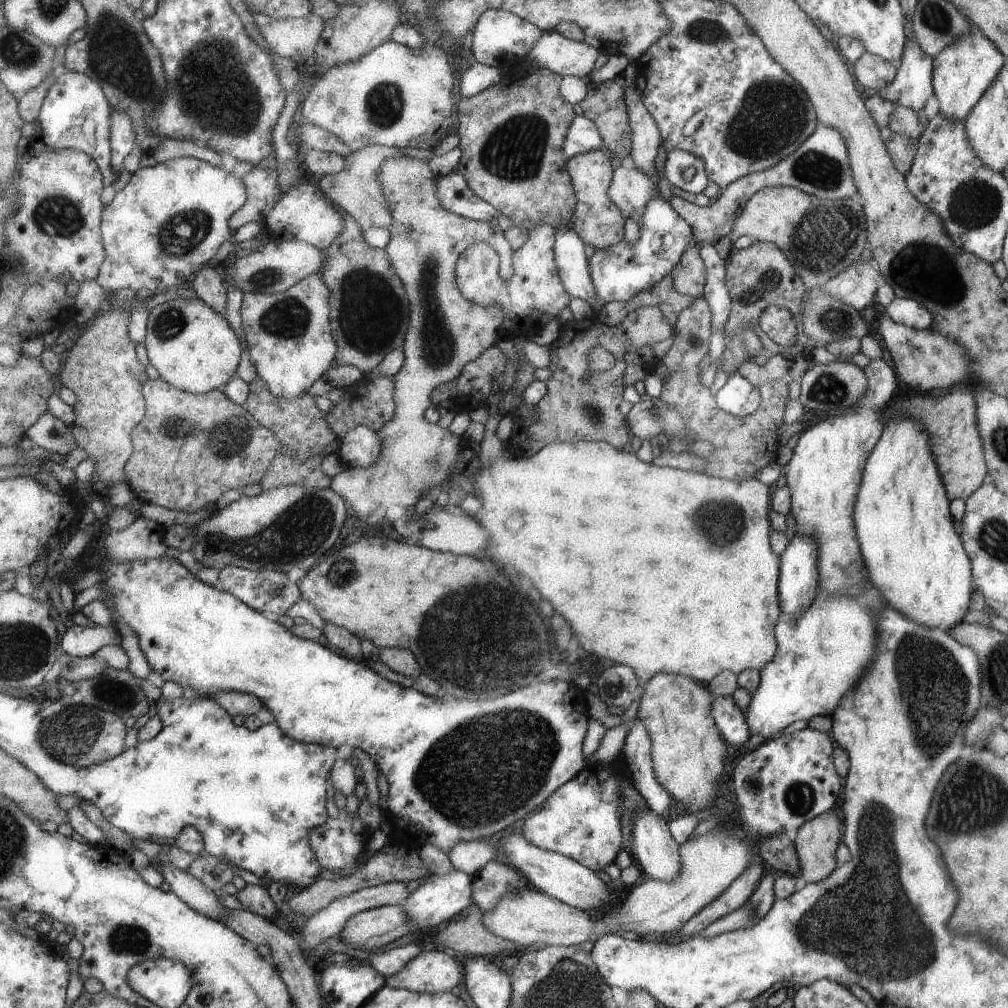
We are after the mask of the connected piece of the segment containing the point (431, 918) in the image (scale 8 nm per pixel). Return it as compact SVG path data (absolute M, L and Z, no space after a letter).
M455 868L453 872L445 876L431 872L426 881L423 878L422 886L414 893L411 893L407 900L403 902L402 907L417 929L427 930L427 928L433 928L433 926L441 923L447 925L457 912L465 910L473 903L473 883L474 878L472 876Z

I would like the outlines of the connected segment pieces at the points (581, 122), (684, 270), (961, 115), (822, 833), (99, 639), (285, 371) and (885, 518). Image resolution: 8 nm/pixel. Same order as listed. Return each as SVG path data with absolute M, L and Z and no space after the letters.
M574 115L574 120L570 123L569 130L566 131L565 142L562 144L562 155L568 159L593 149L601 149L608 154L594 122L583 115Z
M696 243L687 246L677 266L670 272L670 275L674 277L675 290L693 298L701 296L706 280L704 262L698 253L699 247L700 244Z
M971 28L942 48L939 54L932 57L932 91L938 100L938 113L954 121L963 120L993 82L1005 61L995 44L977 28Z
M831 809L804 822L793 834L801 883L824 879L837 867L835 848L839 844L839 820Z
M73 625L62 631L60 651L72 657L91 657L107 644L114 644L117 648L121 644L121 636L115 626L96 625L90 628Z
M321 273L307 275L288 291L244 294L240 313L251 362L273 396L287 400L303 398L333 367L339 345L332 331L330 312L330 288Z
M894 415L882 427L880 439L866 460L853 517L864 570L872 586L909 620L947 632L962 622L974 588L973 576L969 574L970 560L953 530L945 491L924 428L912 418Z

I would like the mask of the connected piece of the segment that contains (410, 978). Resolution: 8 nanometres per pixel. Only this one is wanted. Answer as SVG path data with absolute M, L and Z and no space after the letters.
M442 948L421 951L419 956L410 960L401 970L386 977L386 985L394 989L407 989L418 993L449 993L455 986L463 987L466 970L457 958L453 958Z

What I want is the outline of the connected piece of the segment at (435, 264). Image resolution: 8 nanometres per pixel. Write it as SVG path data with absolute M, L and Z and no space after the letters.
M408 156L389 157L380 164L378 179L394 219L393 226L390 228L392 237L385 249L396 272L404 282L412 313L403 346L405 359L399 372L394 375L396 411L393 420L377 431L378 437L383 440L378 462L375 461L370 467L365 468L349 467L341 474L332 477L331 488L344 496L357 516L361 516L367 524L381 524L386 519L385 514L391 506L397 504L406 509L417 504L421 493L429 486L436 485L439 488L457 455L471 445L464 436L453 436L446 428L441 428L426 419L426 410L433 406L431 392L435 390L435 386L457 379L464 366L477 359L487 347L499 344L499 339L506 337L504 328L508 323L498 307L494 305L482 307L470 303L465 298L456 281L457 261L473 243L487 243L498 254L499 276L502 281L506 281L512 275L513 254L510 244L505 240L504 232L495 222L479 222L455 214L441 204L437 194L438 177L433 172L430 161Z

